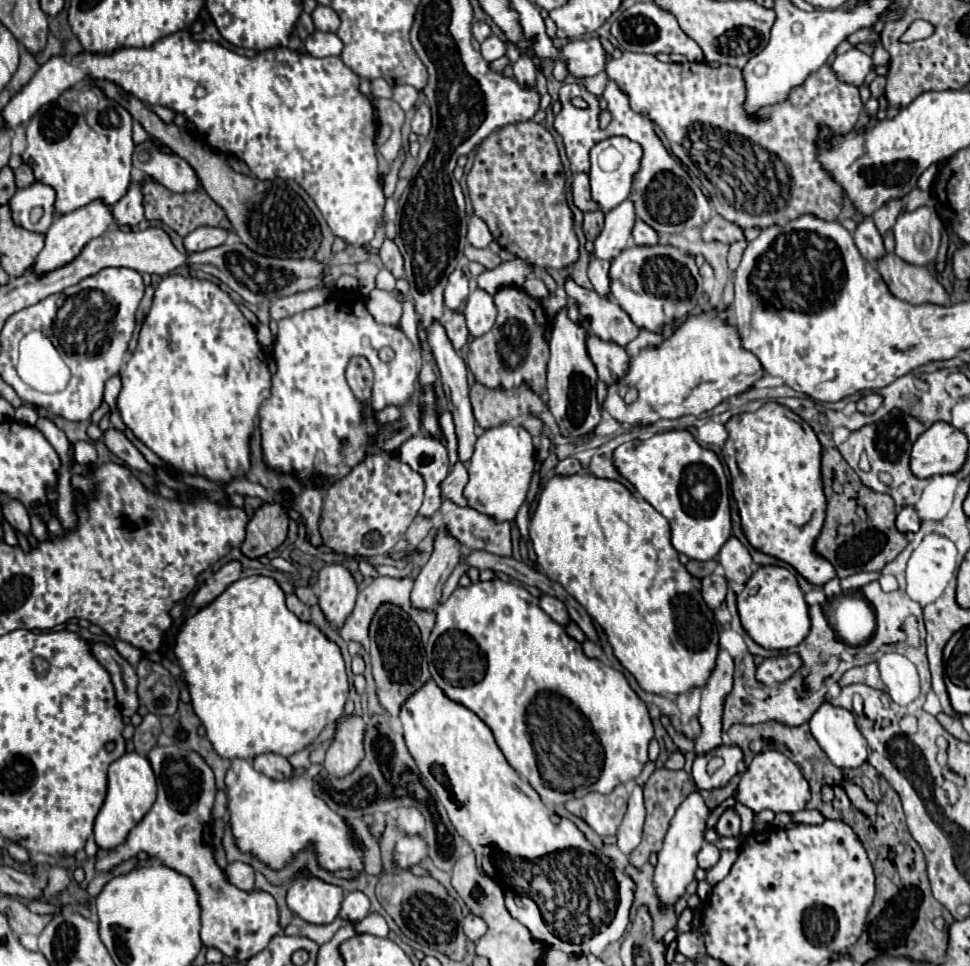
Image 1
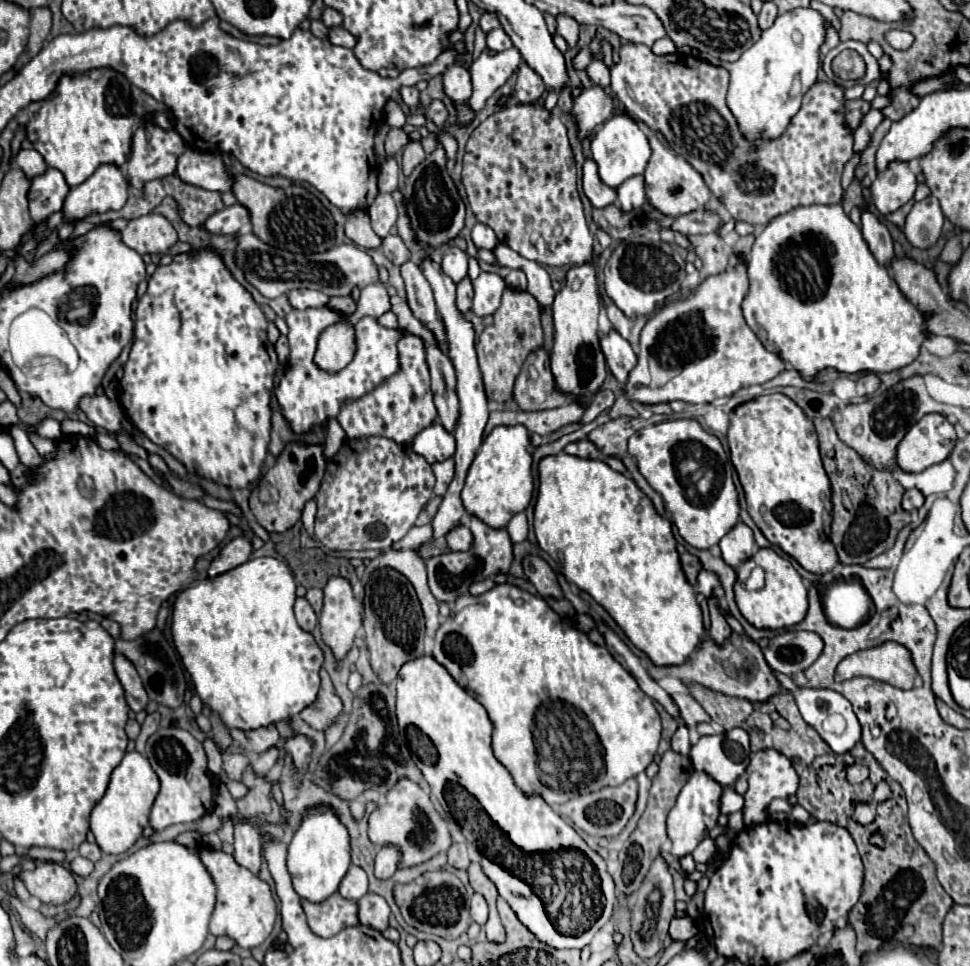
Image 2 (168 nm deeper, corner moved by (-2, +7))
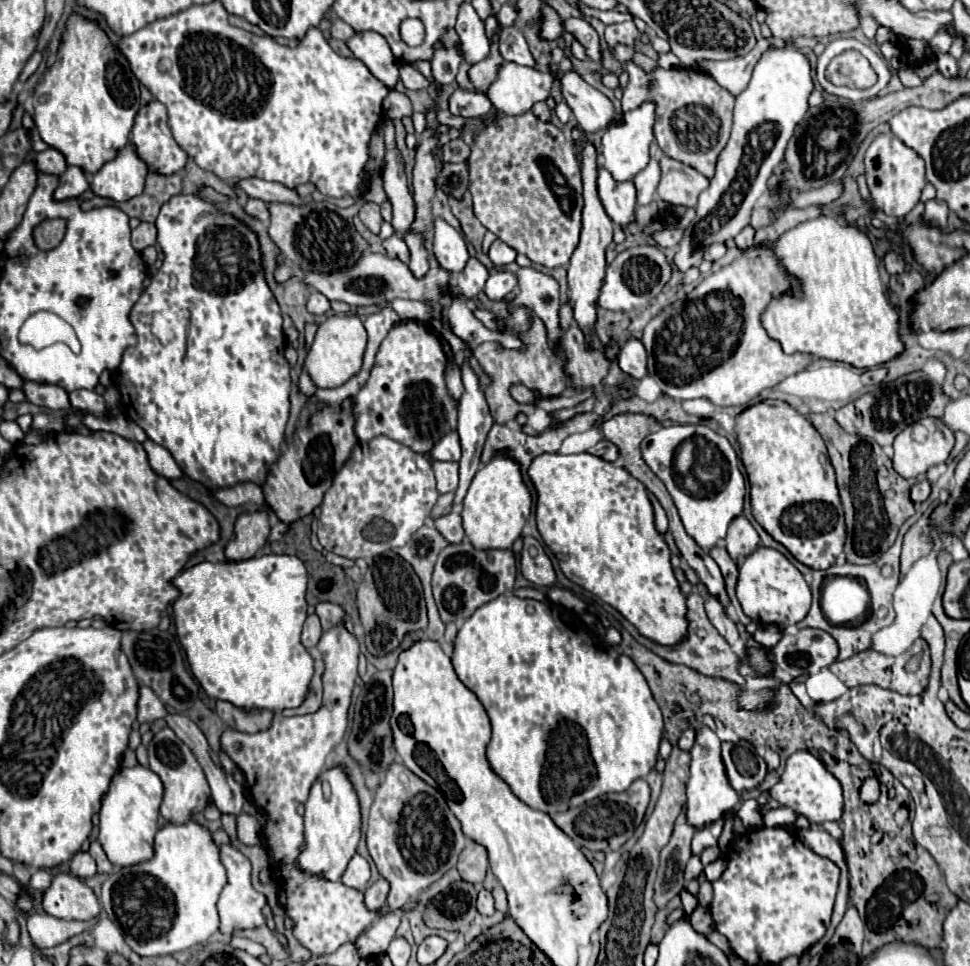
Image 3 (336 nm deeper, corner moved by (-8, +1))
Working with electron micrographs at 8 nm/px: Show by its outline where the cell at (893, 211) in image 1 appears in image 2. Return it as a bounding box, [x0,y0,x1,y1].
[870,162,918,216]

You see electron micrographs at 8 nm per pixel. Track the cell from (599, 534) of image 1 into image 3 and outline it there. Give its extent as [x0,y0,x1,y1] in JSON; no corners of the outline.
[528,454,688,648]

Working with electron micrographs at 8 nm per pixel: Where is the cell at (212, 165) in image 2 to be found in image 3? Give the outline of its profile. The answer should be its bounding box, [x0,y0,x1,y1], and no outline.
[236,178,302,204]

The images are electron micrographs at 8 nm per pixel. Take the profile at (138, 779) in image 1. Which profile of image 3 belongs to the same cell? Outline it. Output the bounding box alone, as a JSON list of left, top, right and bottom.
[98,766,162,866]

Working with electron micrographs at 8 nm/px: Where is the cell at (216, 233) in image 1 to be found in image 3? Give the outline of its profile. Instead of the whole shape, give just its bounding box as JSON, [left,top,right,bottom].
[244,198,268,224]

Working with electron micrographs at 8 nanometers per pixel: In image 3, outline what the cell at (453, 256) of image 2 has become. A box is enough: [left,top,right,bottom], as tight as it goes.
[434,218,470,274]

